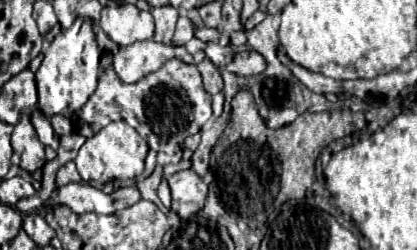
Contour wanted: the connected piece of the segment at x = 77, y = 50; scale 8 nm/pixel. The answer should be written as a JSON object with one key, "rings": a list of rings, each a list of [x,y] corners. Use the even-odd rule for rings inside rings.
{"rings":[[[80,16],[78,20],[74,20],[70,28],[56,34],[48,50],[44,52],[44,60],[36,72],[40,110],[46,116],[52,114],[72,116],[74,112],[78,112],[96,90],[100,76],[100,56],[102,52],[98,50],[96,44],[96,32],[92,20]]]}

